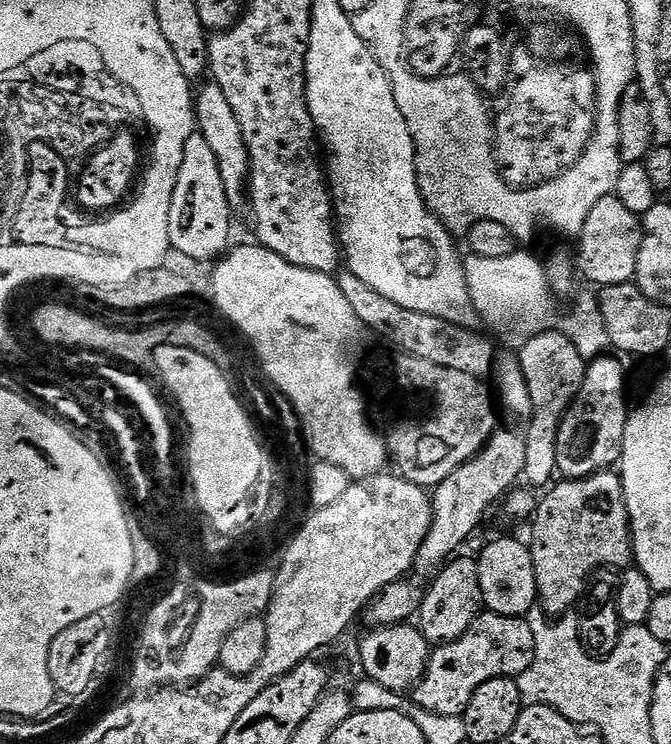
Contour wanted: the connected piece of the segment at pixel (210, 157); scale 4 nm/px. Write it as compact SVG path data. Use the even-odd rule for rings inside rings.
M193 134L186 138L186 146L182 150L182 166L178 170L178 182L174 186L174 198L170 206L170 248L173 253L181 252L188 260L215 261L229 251L228 239L232 236L233 205L226 194L226 186L222 186L222 174L218 166L218 158L214 158L214 150L210 150L206 138Z

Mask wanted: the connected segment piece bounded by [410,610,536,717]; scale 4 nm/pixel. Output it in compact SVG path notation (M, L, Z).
M481 611L480 617L472 623L470 630L466 630L466 634L462 634L462 638L439 645L433 651L426 674L410 693L411 699L434 714L463 717L478 686L503 676L518 678L530 670L535 653L534 630L530 630L525 617Z

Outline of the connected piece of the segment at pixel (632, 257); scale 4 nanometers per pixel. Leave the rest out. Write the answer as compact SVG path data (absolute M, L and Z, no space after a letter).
M615 194L602 198L594 210L590 210L590 218L586 218L586 226L582 226L582 234L578 237L578 272L590 283L600 288L618 286L635 281L638 266L638 250L644 237L641 217L636 216L622 202L618 202Z

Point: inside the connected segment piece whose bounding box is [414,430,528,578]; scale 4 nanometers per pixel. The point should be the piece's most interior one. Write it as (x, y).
(459, 503)

